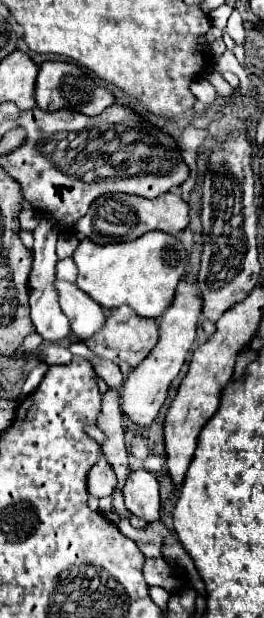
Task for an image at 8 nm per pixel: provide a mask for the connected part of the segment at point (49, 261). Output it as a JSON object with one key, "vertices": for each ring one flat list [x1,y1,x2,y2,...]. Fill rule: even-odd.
{"vertices":[[43,220,33,232,35,236,35,246,33,246,33,268,31,268,31,278,29,278,29,298,31,298,31,320,35,324,35,330,47,340,47,342,61,342,71,336,69,330,69,320,63,316,63,310,59,308,59,298,55,292,55,267,57,264,57,254,55,254,55,242,57,242,57,226,55,222]]}

